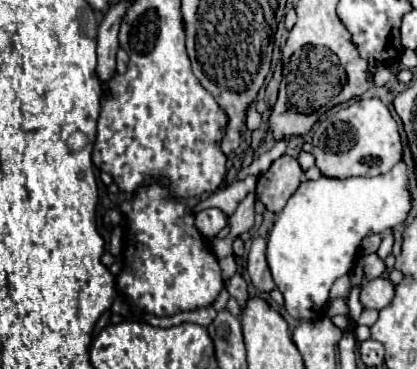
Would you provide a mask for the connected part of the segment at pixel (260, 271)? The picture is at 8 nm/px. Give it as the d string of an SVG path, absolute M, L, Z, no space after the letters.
M253 239L251 251L249 251L249 259L247 259L247 271L251 277L251 283L257 287L257 291L261 293L271 293L275 289L275 283L271 279L267 261L265 261L265 239Z

